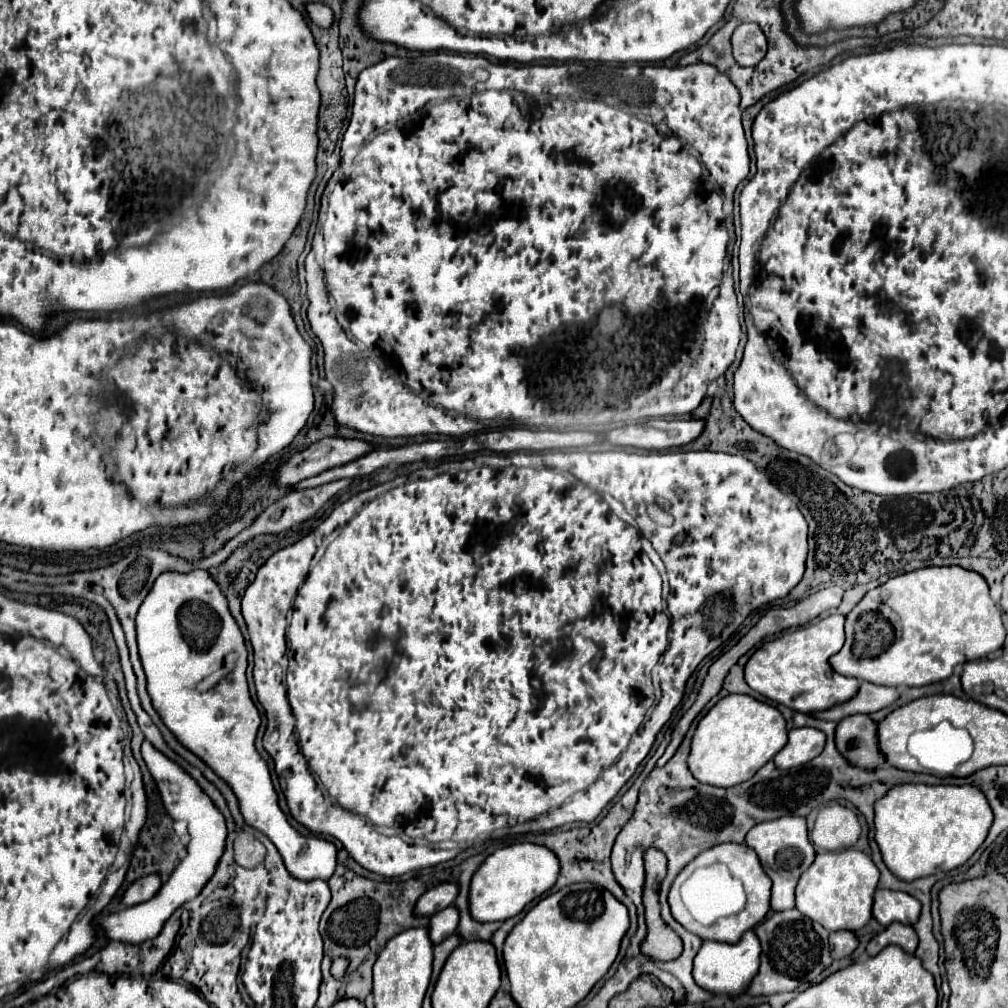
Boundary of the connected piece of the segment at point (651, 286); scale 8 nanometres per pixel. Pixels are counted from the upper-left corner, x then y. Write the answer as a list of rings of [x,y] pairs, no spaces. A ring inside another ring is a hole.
[[[432,52],[432,54],[424,54],[424,56],[418,56],[418,58],[396,58],[396,56],[394,56],[394,58],[384,58],[384,60],[382,60],[382,62],[378,62],[378,64],[374,64],[374,66],[370,66],[370,68],[366,68],[366,70],[362,70],[362,72],[360,72],[360,76],[358,76],[358,82],[356,82],[356,94],[354,94],[354,106],[352,106],[352,118],[350,118],[350,124],[348,124],[348,130],[346,130],[346,132],[345,132],[345,133],[344,133],[344,135],[343,135],[343,140],[342,140],[342,144],[341,144],[341,160],[340,160],[340,165],[339,165],[339,167],[338,167],[338,168],[337,168],[337,169],[336,169],[336,171],[335,171],[335,172],[334,172],[334,174],[333,174],[333,175],[332,175],[332,177],[331,177],[331,178],[330,178],[330,180],[329,180],[329,181],[328,181],[328,183],[327,183],[327,185],[326,185],[326,188],[325,188],[325,191],[324,191],[324,194],[323,194],[323,196],[322,196],[322,197],[321,197],[321,207],[320,207],[320,211],[319,211],[319,216],[318,216],[318,222],[317,222],[317,226],[316,226],[316,233],[315,233],[315,236],[314,236],[314,238],[313,238],[313,241],[312,241],[312,247],[311,247],[311,250],[310,250],[310,252],[309,252],[309,254],[308,254],[308,255],[307,255],[307,257],[306,257],[306,282],[308,282],[308,292],[306,292],[306,296],[308,296],[308,300],[310,300],[310,306],[308,306],[308,320],[310,320],[310,326],[312,326],[312,332],[314,332],[314,334],[316,334],[316,336],[318,336],[318,338],[320,338],[320,342],[322,342],[322,348],[324,348],[324,370],[326,370],[326,380],[328,380],[328,382],[330,382],[330,384],[332,384],[332,388],[334,388],[334,400],[332,400],[332,414],[334,414],[334,418],[336,418],[336,422],[338,422],[338,424],[342,424],[342,426],[348,426],[348,428],[352,428],[352,430],[358,430],[358,432],[364,432],[364,434],[372,434],[372,436],[380,436],[380,438],[414,438],[414,436],[422,436],[422,434],[444,434],[444,436],[458,436],[458,437],[461,437],[461,436],[465,436],[465,435],[469,435],[469,434],[475,434],[475,433],[479,433],[479,432],[478,432],[478,431],[484,431],[484,429],[486,429],[486,427],[485,427],[485,426],[484,426],[484,425],[483,425],[483,424],[482,424],[482,423],[481,423],[481,422],[482,422],[482,421],[484,421],[484,420],[485,420],[485,421],[492,421],[492,420],[496,420],[496,419],[500,419],[500,420],[501,420],[501,422],[502,422],[502,420],[503,420],[503,421],[504,421],[504,424],[506,424],[506,420],[507,420],[507,421],[508,421],[508,420],[509,420],[509,428],[513,428],[513,427],[515,427],[515,426],[521,426],[521,425],[522,425],[522,426],[523,426],[523,427],[525,427],[525,426],[526,426],[526,427],[529,427],[529,425],[527,425],[527,424],[528,424],[528,423],[526,423],[526,421],[527,421],[527,422],[529,422],[529,420],[544,420],[544,424],[546,424],[546,426],[556,426],[556,428],[565,428],[565,430],[566,430],[566,429],[569,429],[569,428],[572,428],[572,429],[576,429],[576,428],[575,428],[575,427],[579,427],[579,428],[580,428],[580,427],[581,427],[581,428],[584,428],[584,429],[588,429],[588,430],[590,430],[590,431],[598,431],[598,432],[599,432],[599,431],[606,431],[606,430],[610,430],[610,429],[612,429],[612,428],[614,428],[614,427],[616,427],[616,426],[618,426],[618,424],[619,424],[619,425],[620,425],[620,424],[630,424],[630,423],[637,423],[637,422],[639,422],[639,421],[640,421],[640,420],[642,420],[642,419],[644,419],[644,418],[647,418],[647,419],[648,419],[648,418],[650,418],[650,417],[651,417],[651,419],[652,419],[652,418],[666,418],[666,416],[678,416],[678,414],[686,414],[686,412],[692,412],[692,410],[694,410],[694,408],[696,408],[696,406],[700,406],[700,402],[702,402],[702,398],[704,398],[704,396],[706,396],[706,388],[708,388],[708,384],[710,384],[710,382],[712,382],[712,380],[716,380],[716,378],[718,378],[718,376],[722,376],[722,374],[724,374],[724,372],[726,372],[726,368],[728,368],[728,366],[730,366],[730,364],[732,364],[732,362],[734,362],[734,354],[736,354],[736,348],[738,348],[738,342],[740,342],[740,320],[738,320],[738,300],[736,300],[736,292],[735,292],[735,288],[734,288],[734,279],[733,279],[733,268],[732,268],[732,265],[731,265],[731,251],[732,251],[732,246],[731,246],[731,245],[733,245],[733,242],[732,242],[732,243],[731,243],[731,244],[728,244],[728,243],[729,243],[729,242],[730,242],[730,241],[731,241],[731,240],[732,240],[732,238],[735,238],[735,235],[734,235],[734,233],[735,233],[735,230],[734,230],[734,224],[733,224],[733,210],[734,210],[734,205],[733,205],[733,200],[734,200],[734,194],[735,194],[735,190],[736,190],[736,188],[737,188],[737,186],[738,186],[738,184],[740,184],[740,182],[742,182],[742,180],[744,180],[744,178],[746,178],[746,176],[748,176],[748,172],[750,172],[750,156],[748,156],[748,142],[746,142],[746,136],[744,136],[744,128],[742,128],[742,110],[740,110],[740,94],[738,94],[738,90],[736,90],[736,86],[734,86],[734,84],[732,84],[732,82],[730,82],[730,78],[728,78],[728,76],[726,76],[726,74],[720,74],[720,72],[718,72],[718,70],[716,70],[716,68],[714,68],[714,66],[710,66],[710,64],[690,64],[690,66],[682,66],[682,68],[668,68],[668,66],[638,66],[638,64],[630,64],[630,66],[610,66],[610,64],[594,64],[594,66],[590,66],[590,64],[582,64],[582,62],[568,62],[568,64],[556,64],[556,65],[540,65],[540,64],[538,64],[538,65],[524,65],[524,66],[516,66],[516,65],[514,65],[514,64],[512,64],[512,63],[497,63],[497,64],[496,64],[496,63],[494,63],[494,64],[492,64],[492,62],[490,62],[490,60],[486,60],[486,58],[482,58],[482,56],[464,56],[464,54],[446,54],[446,52]],[[478,70],[484,70],[484,74],[486,74],[486,78],[484,78],[484,80],[480,80],[480,78],[476,78],[476,72],[478,72]],[[386,124],[392,124],[392,126],[390,126],[390,130],[386,130],[386,132],[378,132],[378,134],[374,134],[374,136],[372,136],[372,138],[370,138],[370,134],[372,134],[372,132],[374,132],[374,130],[376,130],[376,128],[382,128],[382,126],[386,126]],[[706,299],[714,299],[714,301],[713,301],[713,304],[712,304],[712,308],[711,308],[711,309],[710,309],[710,310],[709,310],[709,311],[708,311],[708,318],[706,318],[706,312],[704,312],[704,302],[706,302]],[[694,348],[698,348],[698,352],[700,352],[700,358],[698,358],[698,356],[696,356],[696,358],[694,358],[694,360],[692,360],[692,364],[690,364],[690,366],[688,366],[688,370],[686,370],[686,372],[684,372],[684,374],[682,374],[682,376],[680,376],[680,378],[678,378],[678,382],[674,382],[674,384],[672,384],[672,380],[670,380],[670,376],[668,376],[668,374],[670,374],[670,370],[672,370],[672,368],[680,368],[680,366],[684,366],[684,364],[686,364],[686,360],[688,360],[688,356],[690,356],[690,352],[692,352],[692,350],[694,350]]]

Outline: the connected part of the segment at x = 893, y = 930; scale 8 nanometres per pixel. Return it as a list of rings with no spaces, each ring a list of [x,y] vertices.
[[[892,922],[886,930],[882,930],[880,934],[876,934],[870,942],[868,942],[868,956],[874,956],[878,954],[882,948],[890,946],[890,944],[896,944],[900,948],[904,948],[908,954],[914,954],[916,946],[918,946],[918,936],[914,932],[912,926],[904,926],[904,924],[898,924],[898,922]]]

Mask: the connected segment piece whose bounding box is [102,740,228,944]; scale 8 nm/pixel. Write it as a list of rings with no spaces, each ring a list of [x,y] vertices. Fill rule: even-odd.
[[[144,740],[142,744],[142,758],[152,774],[152,778],[158,784],[162,802],[166,812],[172,816],[172,820],[186,820],[188,822],[188,832],[190,832],[190,842],[188,842],[188,856],[180,860],[180,866],[172,872],[168,882],[162,884],[158,894],[142,904],[122,908],[120,912],[114,912],[102,920],[102,926],[108,934],[110,940],[122,940],[130,944],[140,944],[146,940],[152,940],[160,934],[164,922],[186,902],[194,900],[200,890],[206,886],[206,882],[214,876],[216,866],[224,854],[226,848],[226,820],[222,812],[216,808],[216,804],[210,800],[210,796],[198,786],[198,782],[184,772],[174,760],[164,756],[160,750],[156,750],[150,742]]]

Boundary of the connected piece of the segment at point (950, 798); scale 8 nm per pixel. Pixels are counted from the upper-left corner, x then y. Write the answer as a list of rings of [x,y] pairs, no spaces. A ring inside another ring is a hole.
[[[902,784],[894,786],[884,798],[874,804],[876,818],[876,842],[882,846],[882,858],[890,872],[900,880],[918,880],[938,872],[948,872],[964,866],[972,854],[982,846],[988,830],[994,822],[994,812],[982,790],[974,786],[926,786],[926,784]]]

